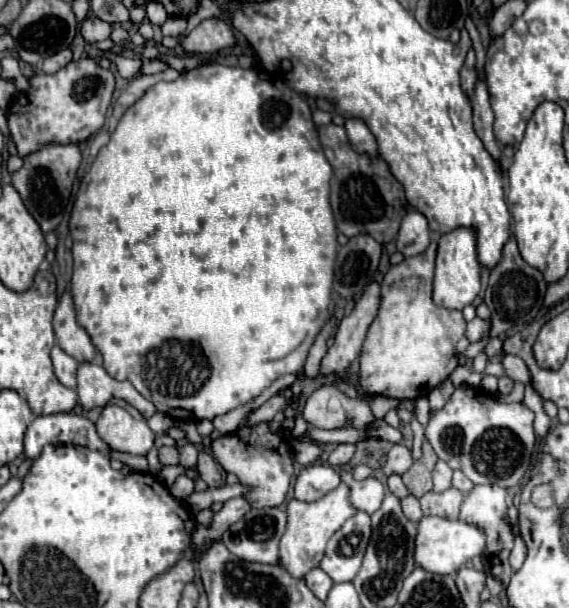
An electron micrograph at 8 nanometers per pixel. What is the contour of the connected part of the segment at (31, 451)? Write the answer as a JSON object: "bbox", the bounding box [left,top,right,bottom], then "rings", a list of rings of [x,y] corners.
{"bbox":[24,413,109,459],"rings":[[[57,413],[57,415],[39,415],[33,419],[33,423],[27,427],[27,433],[24,436],[24,454],[26,458],[37,459],[37,455],[41,453],[41,449],[51,443],[51,445],[63,445],[63,443],[71,443],[71,445],[81,445],[81,447],[89,447],[95,451],[109,451],[109,445],[97,435],[95,425],[83,417],[83,415],[75,415],[75,413]]]}

